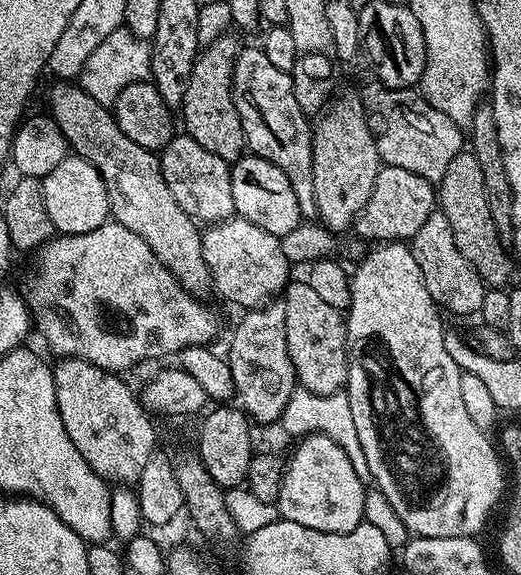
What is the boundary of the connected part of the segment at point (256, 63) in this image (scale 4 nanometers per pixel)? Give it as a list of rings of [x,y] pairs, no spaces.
[[[261,47],[243,48],[239,52],[237,61],[234,62],[234,102],[236,111],[240,115],[242,130],[246,136],[245,148],[253,156],[268,159],[268,163],[280,167],[280,171],[284,171],[288,175],[288,183],[292,183],[292,191],[296,194],[296,203],[300,203],[303,218],[317,218],[316,187],[312,184],[312,175],[314,174],[312,171],[312,139],[314,134],[308,114],[302,110],[300,103],[296,103],[293,76],[275,67],[268,59],[268,55],[264,55]]]

